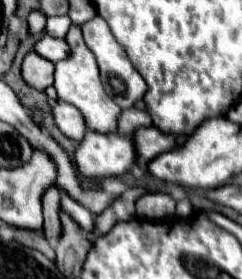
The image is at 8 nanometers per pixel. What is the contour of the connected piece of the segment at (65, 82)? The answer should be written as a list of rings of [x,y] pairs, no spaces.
[[[71,25],[69,35],[65,39],[71,45],[71,55],[69,55],[69,59],[55,63],[55,89],[57,89],[59,99],[77,107],[85,119],[85,125],[91,131],[115,133],[117,131],[117,119],[121,115],[121,107],[117,103],[113,103],[113,99],[109,99],[109,95],[105,93],[101,79],[99,79],[97,61],[93,59],[93,53],[85,47],[81,29],[77,25]]]

